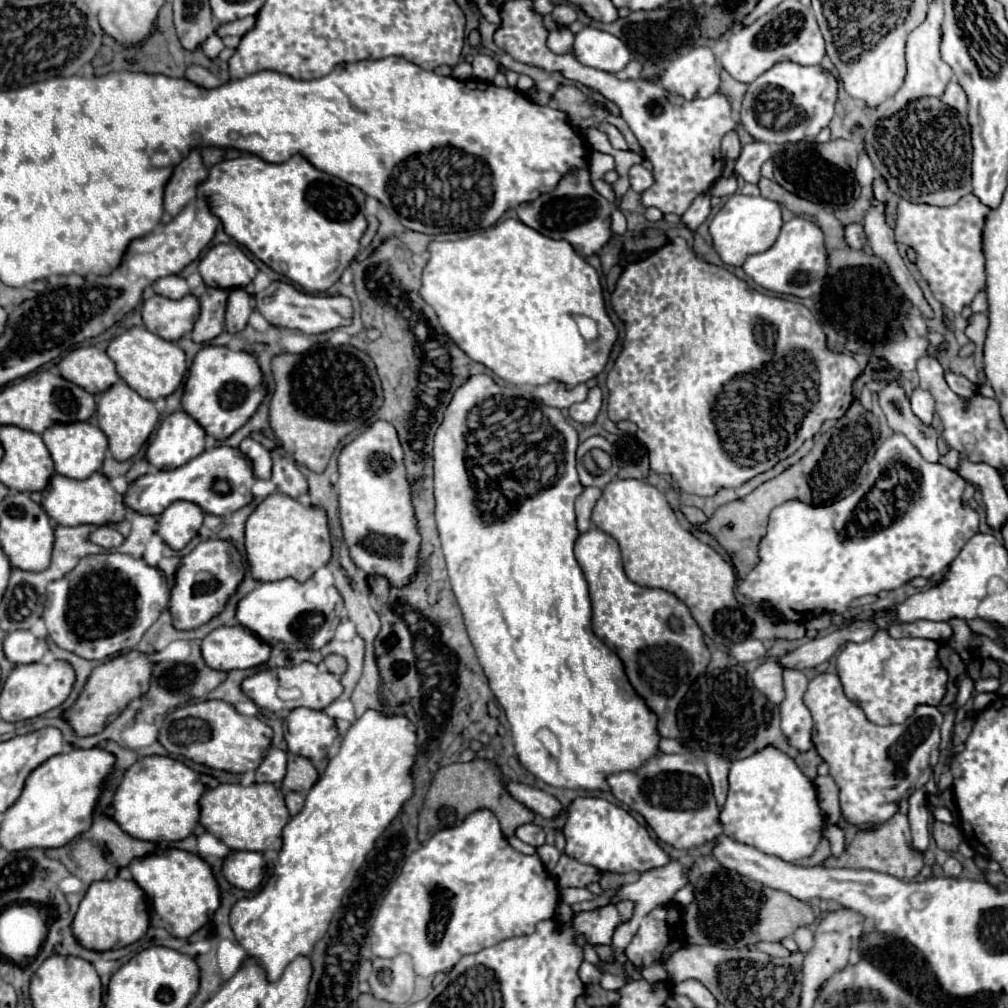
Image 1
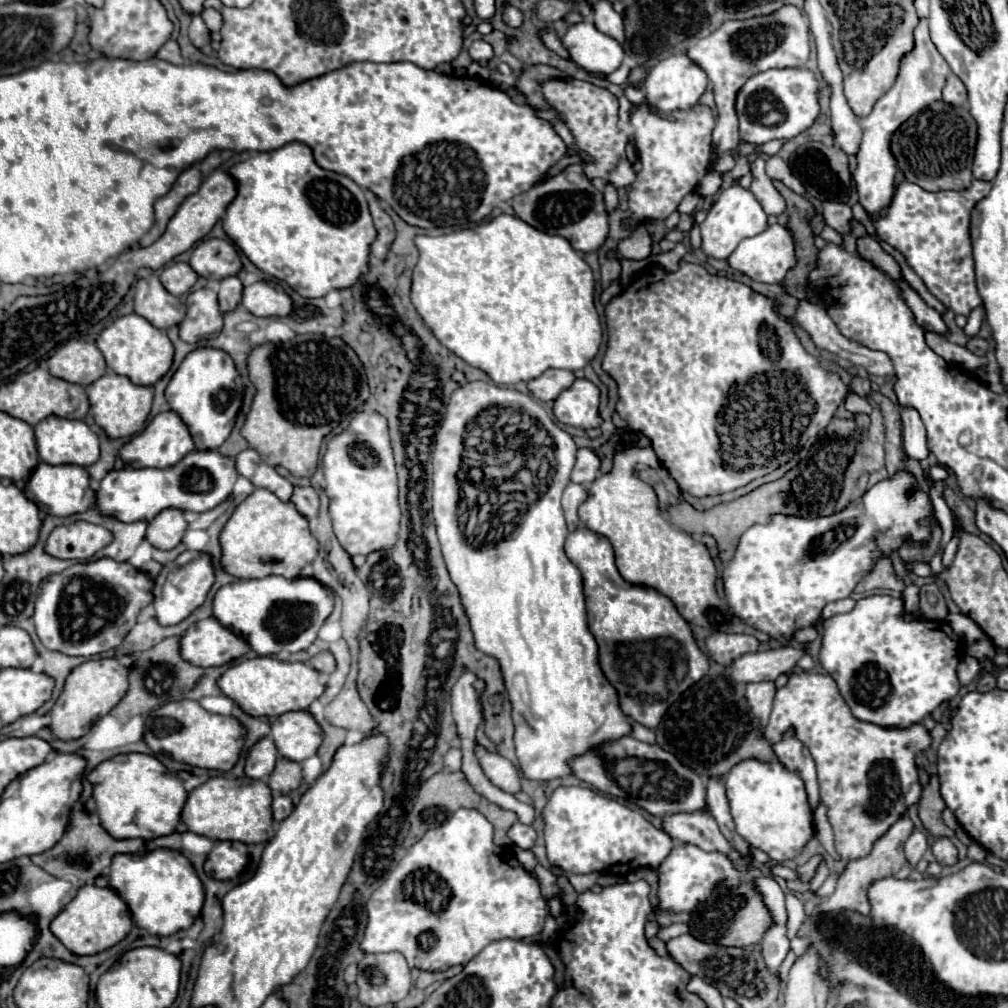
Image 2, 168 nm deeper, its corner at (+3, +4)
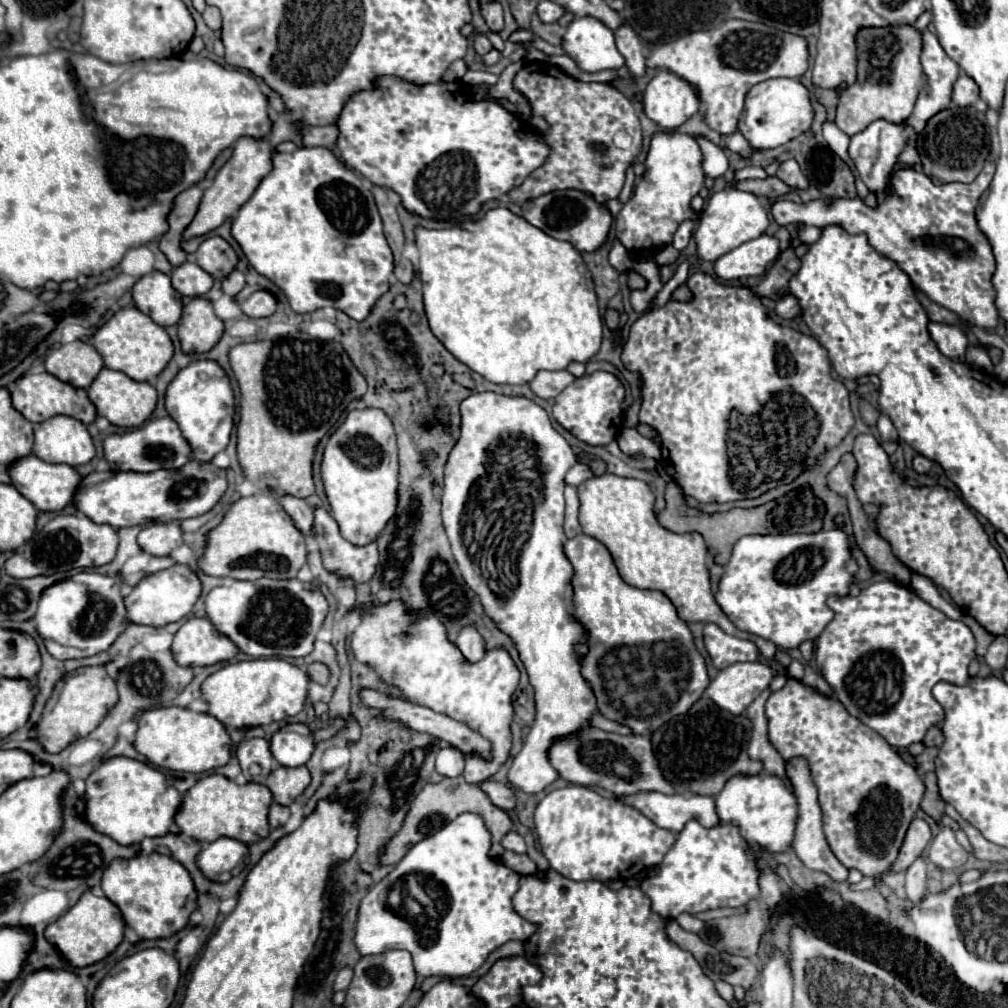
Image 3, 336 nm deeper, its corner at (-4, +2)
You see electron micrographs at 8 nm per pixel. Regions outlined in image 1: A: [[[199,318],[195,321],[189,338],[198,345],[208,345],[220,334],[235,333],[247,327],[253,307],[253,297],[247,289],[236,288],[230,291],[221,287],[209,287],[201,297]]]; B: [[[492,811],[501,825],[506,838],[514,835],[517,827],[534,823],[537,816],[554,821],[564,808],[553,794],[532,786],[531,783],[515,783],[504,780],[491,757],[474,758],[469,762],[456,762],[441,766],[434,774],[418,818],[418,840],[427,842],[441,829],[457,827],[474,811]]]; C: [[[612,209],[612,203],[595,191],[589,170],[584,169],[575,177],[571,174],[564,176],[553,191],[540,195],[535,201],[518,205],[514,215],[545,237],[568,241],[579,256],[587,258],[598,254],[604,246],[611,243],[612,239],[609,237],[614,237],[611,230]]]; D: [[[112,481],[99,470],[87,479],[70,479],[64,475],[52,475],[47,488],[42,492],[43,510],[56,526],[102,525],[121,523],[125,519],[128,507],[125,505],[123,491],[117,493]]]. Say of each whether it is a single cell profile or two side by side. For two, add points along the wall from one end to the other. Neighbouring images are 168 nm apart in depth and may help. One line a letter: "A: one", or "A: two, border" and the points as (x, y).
A: two, border (229, 291), (224, 315), (223, 330), (225, 332)
B: two, border (507, 781), (505, 786), (508, 792), (537, 815)
C: one
D: one

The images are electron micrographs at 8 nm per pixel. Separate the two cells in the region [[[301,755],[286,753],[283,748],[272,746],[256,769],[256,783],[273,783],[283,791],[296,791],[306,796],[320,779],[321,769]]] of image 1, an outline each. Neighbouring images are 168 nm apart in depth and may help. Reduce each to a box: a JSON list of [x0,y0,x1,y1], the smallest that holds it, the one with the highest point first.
[[254,746,288,787],[281,754,321,796]]

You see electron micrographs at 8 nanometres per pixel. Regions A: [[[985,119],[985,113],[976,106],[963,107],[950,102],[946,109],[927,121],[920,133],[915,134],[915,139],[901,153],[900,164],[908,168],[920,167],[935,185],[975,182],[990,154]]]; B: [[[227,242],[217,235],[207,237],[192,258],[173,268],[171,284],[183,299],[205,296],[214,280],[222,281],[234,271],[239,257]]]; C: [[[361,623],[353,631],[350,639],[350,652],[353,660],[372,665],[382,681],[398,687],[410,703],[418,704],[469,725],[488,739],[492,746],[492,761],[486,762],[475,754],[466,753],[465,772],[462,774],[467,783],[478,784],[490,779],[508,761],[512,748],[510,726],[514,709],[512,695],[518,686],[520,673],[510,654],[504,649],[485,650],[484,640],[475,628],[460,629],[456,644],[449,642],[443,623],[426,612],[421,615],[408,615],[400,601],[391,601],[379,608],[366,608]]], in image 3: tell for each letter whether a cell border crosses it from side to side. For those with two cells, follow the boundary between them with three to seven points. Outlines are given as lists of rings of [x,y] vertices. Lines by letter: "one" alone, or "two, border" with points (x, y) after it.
A: two, border (915, 139), (914, 146), (920, 166)
B: two, border (192, 257), (203, 268), (214, 279)
C: two, border (456, 644), (458, 651), (468, 663), (480, 660), (486, 651)

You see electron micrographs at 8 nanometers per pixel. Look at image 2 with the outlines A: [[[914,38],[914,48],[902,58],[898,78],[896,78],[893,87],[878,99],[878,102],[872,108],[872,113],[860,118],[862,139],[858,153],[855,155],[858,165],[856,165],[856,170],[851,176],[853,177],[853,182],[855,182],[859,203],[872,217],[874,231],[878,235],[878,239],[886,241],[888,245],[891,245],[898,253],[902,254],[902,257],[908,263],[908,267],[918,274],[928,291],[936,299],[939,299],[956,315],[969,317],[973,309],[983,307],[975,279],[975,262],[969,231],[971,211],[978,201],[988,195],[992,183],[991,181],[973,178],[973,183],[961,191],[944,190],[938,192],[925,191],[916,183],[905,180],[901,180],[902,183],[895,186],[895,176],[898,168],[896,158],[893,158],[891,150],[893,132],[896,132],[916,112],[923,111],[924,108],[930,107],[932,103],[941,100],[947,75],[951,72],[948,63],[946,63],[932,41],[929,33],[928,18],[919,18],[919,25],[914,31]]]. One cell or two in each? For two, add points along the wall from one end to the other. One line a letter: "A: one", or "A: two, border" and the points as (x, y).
A: two, border (895, 186), (891, 201), (882, 212), (872, 218)

